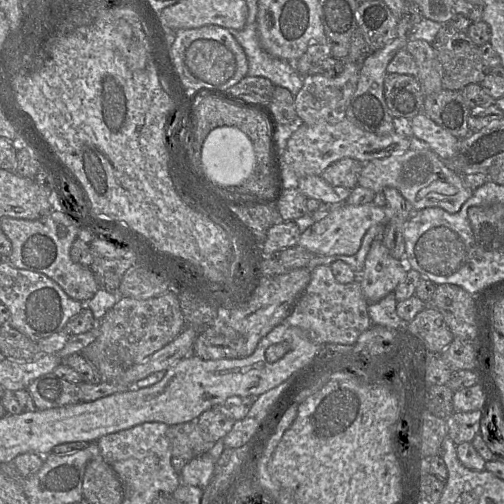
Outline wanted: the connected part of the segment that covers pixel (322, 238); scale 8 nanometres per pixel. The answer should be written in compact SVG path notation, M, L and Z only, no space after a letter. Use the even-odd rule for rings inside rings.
M373 202L363 205L342 203L325 218L315 222L300 234L298 245L306 248L314 256L354 255L360 248L362 238L374 225L382 225L385 211Z

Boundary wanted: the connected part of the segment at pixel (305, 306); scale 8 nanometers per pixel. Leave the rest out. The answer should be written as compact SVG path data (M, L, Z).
M329 265L311 270L311 279L285 319L287 324L305 331L313 343L354 345L359 336L372 326L368 302L357 280L342 284L334 278Z

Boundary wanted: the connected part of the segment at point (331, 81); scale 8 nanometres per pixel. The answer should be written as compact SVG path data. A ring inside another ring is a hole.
M345 60L343 71L335 77L321 74L303 77L303 86L294 99L298 121L314 125L316 123L335 124L345 119L347 106L357 87L359 69L360 65Z

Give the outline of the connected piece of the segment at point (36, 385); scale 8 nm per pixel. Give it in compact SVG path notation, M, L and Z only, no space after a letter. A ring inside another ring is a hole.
M53 373L36 378L26 390L32 396L37 410L59 408L80 402L78 385L59 378Z

